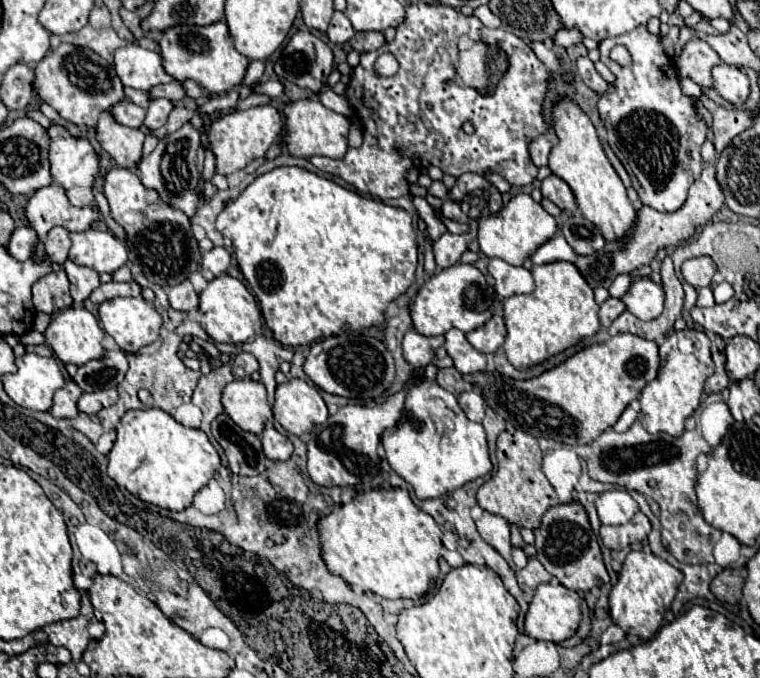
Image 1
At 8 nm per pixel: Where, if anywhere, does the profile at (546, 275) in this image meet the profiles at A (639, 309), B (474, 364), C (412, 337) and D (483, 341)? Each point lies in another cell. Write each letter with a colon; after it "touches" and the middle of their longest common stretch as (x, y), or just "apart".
A: apart
B: apart
C: apart
D: touches (506, 331)

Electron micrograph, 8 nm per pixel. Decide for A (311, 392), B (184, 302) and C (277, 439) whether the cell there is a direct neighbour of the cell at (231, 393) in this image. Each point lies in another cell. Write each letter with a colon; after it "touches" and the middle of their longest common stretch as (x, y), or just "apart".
A: touches (272, 410)
B: apart
C: touches (264, 426)

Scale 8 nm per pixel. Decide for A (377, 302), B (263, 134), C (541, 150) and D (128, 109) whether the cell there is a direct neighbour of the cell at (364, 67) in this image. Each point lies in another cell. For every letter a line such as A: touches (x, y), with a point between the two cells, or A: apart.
A: touches (367, 195)
B: apart
C: touches (530, 144)
D: apart

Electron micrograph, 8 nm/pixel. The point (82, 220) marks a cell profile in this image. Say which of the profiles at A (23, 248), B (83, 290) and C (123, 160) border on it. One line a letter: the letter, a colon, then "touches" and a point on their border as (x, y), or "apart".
A: touches (36, 240)
B: apart
C: apart

